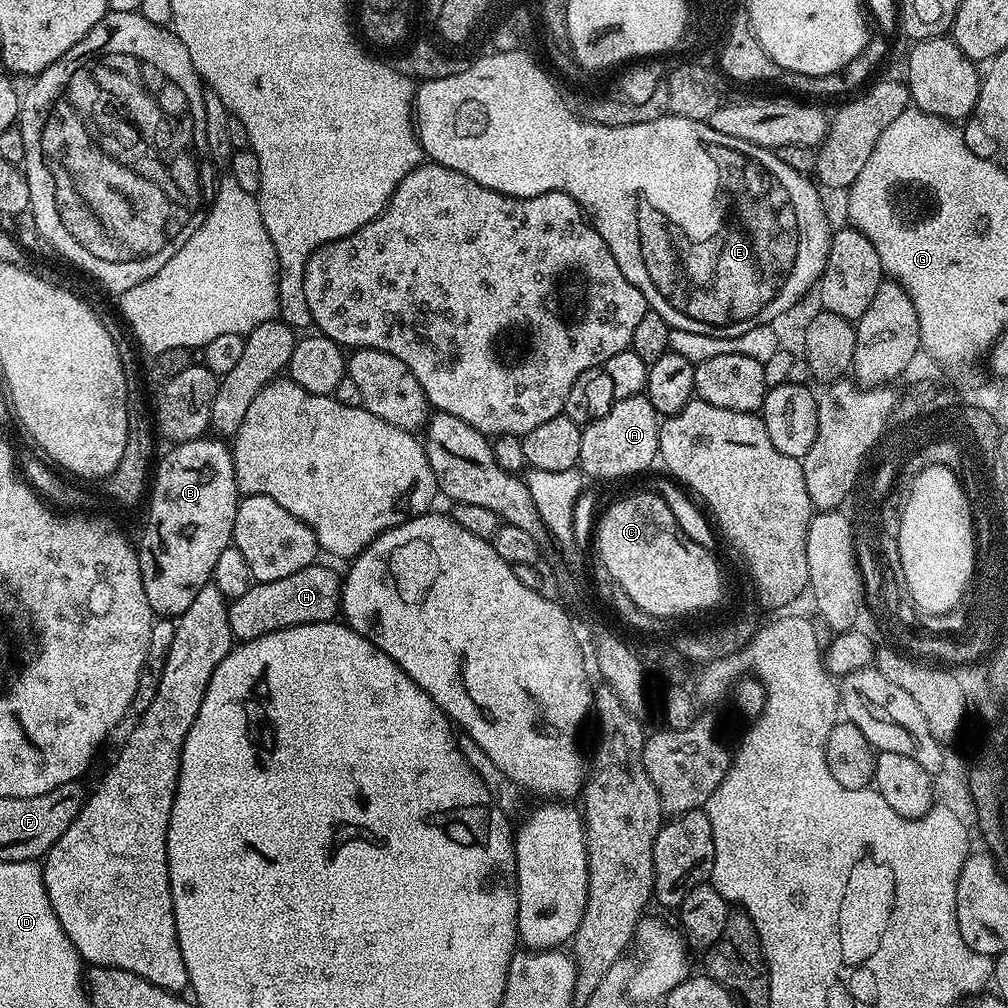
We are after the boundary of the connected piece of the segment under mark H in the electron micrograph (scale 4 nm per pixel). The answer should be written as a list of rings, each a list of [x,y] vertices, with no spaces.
[[[323,562],[306,566],[302,570],[289,574],[287,578],[278,578],[278,582],[253,583],[242,598],[231,601],[228,606],[230,630],[237,641],[262,638],[274,630],[290,626],[332,622],[342,612],[342,576],[334,569],[327,568]]]

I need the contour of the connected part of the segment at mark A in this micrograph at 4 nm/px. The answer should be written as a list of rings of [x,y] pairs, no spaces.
[[[641,394],[616,400],[610,406],[610,414],[606,418],[598,418],[593,424],[585,424],[582,428],[582,450],[580,451],[579,469],[585,477],[597,476],[600,480],[616,480],[619,476],[632,476],[635,472],[644,472],[658,460],[660,451],[661,417],[657,416],[654,406],[647,395]]]

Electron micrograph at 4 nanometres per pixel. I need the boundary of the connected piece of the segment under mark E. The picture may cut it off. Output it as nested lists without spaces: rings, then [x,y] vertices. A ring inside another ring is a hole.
[[[520,55],[484,60],[459,79],[448,76],[429,80],[427,88],[414,99],[415,129],[423,155],[430,158],[433,164],[458,170],[458,174],[467,174],[474,178],[474,182],[507,196],[537,196],[547,192],[561,192],[574,198],[584,215],[590,218],[590,223],[602,242],[606,242],[610,254],[614,254],[618,270],[622,270],[622,274],[635,288],[642,290],[649,309],[657,312],[668,323],[669,329],[690,330],[690,334],[710,334],[710,338],[738,338],[738,334],[746,334],[746,330],[754,330],[754,326],[776,322],[783,312],[790,311],[811,288],[813,291],[817,287],[826,267],[834,228],[833,225],[828,225],[828,216],[820,201],[821,189],[805,173],[786,166],[786,162],[782,162],[782,158],[778,158],[773,149],[742,142],[742,138],[718,134],[718,130],[714,130],[703,120],[660,114],[655,118],[642,118],[637,124],[587,124],[575,116],[576,112],[572,108],[565,110],[560,107],[556,92],[549,87],[550,82]]]

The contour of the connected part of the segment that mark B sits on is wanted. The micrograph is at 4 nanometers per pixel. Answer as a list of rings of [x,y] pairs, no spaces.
[[[208,439],[172,444],[169,452],[159,457],[150,480],[148,521],[144,524],[144,537],[140,544],[138,540],[138,555],[146,602],[150,602],[153,613],[160,618],[179,618],[188,609],[190,602],[194,602],[198,595],[198,590],[211,581],[218,554],[222,554],[222,550],[229,548],[232,543],[234,514],[238,503],[234,462],[229,445],[223,439]]]

